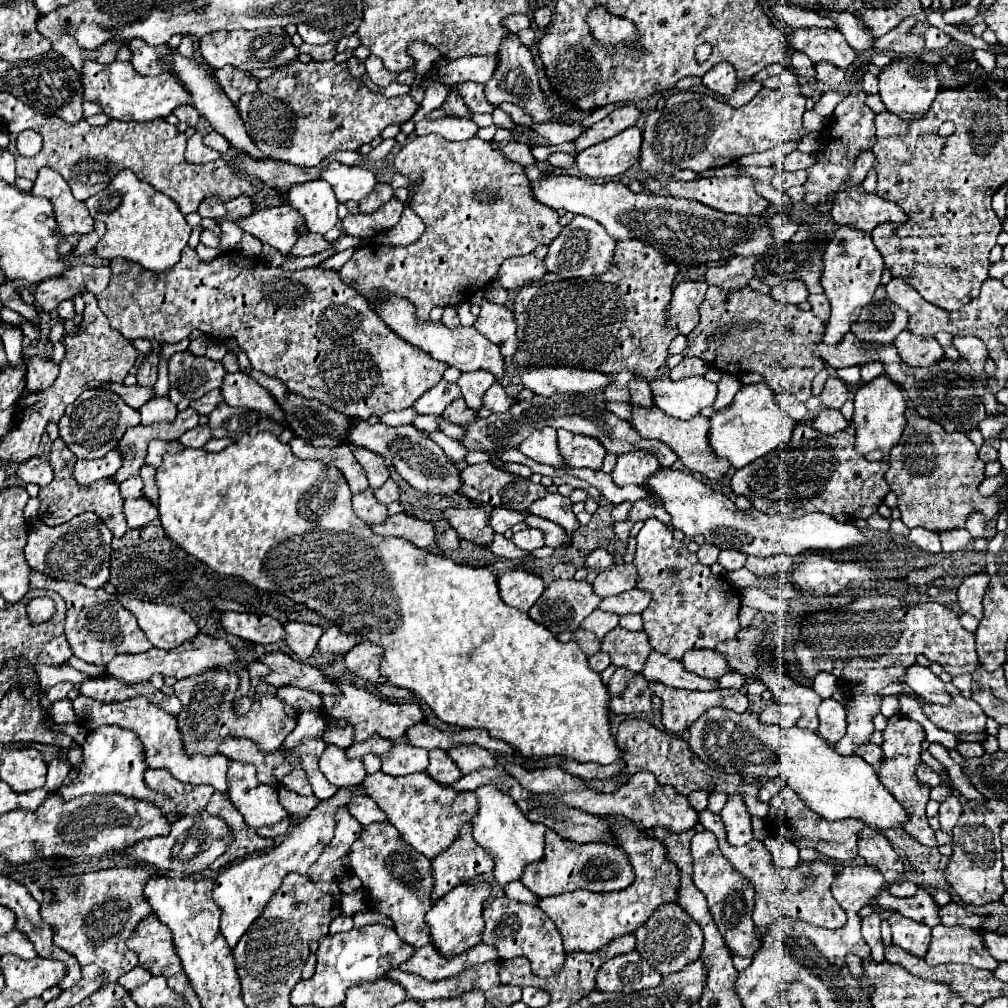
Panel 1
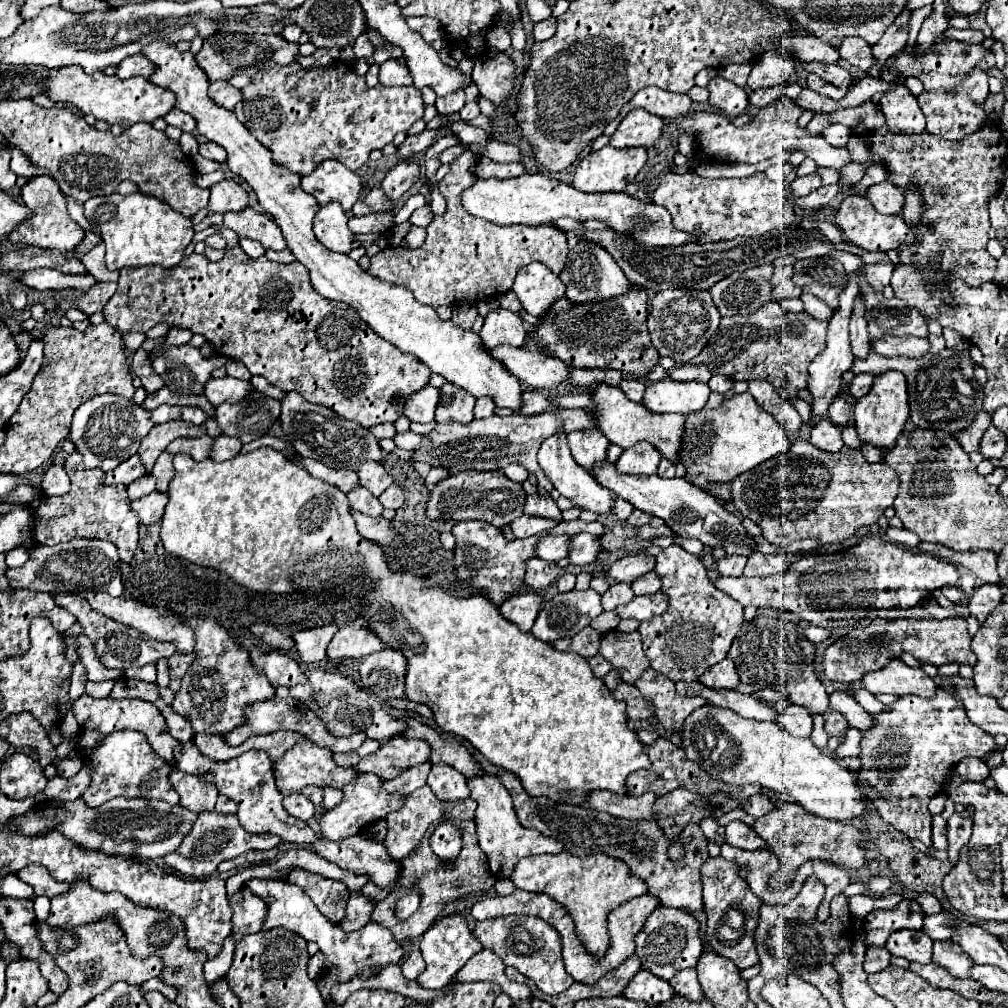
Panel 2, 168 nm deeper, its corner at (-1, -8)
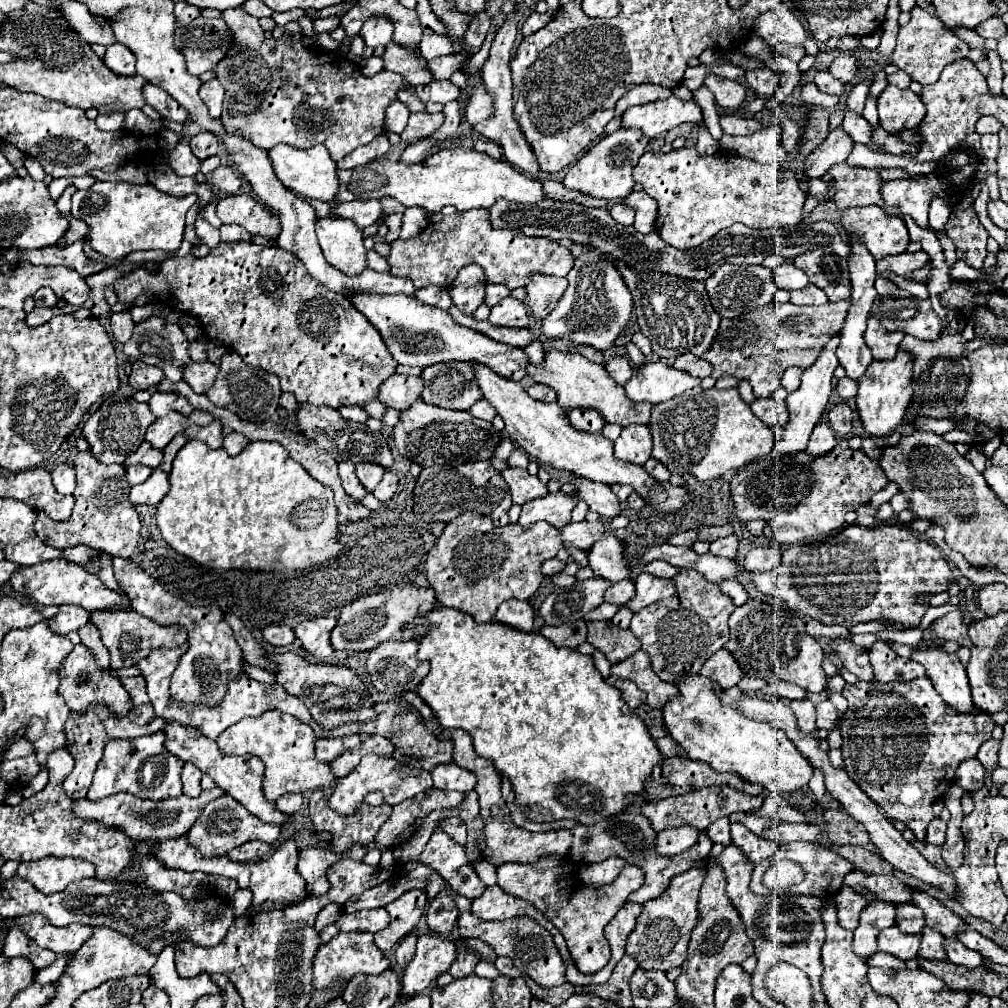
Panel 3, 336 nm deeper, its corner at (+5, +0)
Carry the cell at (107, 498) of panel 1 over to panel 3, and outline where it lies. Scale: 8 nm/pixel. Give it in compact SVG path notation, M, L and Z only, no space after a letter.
M91 451L79 453L75 459L77 473L77 489L75 489L75 509L69 521L53 521L43 511L37 513L35 531L45 545L67 549L73 545L89 545L93 549L101 549L111 557L129 559L139 543L141 523L135 511L135 505L129 501L131 485L125 477L125 465L103 465L99 463Z

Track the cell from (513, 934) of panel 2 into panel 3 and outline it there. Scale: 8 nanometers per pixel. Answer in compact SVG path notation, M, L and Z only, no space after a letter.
M461 913L457 921L459 933L463 939L475 937L485 941L497 955L511 957L515 967L523 973L527 973L535 983L541 987L557 987L565 983L565 963L561 955L557 953L557 947L553 945L553 939L547 929L537 925L529 917L515 917L513 921L479 921L473 917L473 913Z

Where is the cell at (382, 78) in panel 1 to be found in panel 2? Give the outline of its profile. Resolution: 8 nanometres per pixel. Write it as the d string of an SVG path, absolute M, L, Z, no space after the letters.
M389 59L381 63L379 69L379 83L385 87L393 85L413 85L413 77L405 65L401 65L397 59Z

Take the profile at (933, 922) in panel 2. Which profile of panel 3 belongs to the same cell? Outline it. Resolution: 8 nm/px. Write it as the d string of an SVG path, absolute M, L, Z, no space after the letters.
M901 903L901 905L897 905L895 925L897 925L903 933L919 933L919 931L925 927L925 917L923 917L921 909L917 909L915 905Z

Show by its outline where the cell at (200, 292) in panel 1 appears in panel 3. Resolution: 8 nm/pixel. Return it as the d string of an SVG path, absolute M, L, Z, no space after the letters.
M239 241L239 243L219 243L215 249L209 251L207 257L193 257L193 255L185 255L185 257L169 257L161 263L161 267L155 271L155 273L149 273L147 269L135 269L133 273L121 277L117 283L115 283L115 293L119 295L119 301L125 301L129 305L133 305L133 301L143 293L143 291L149 291L155 299L159 299L161 303L169 305L171 309L175 309L177 313L183 313L183 315L191 315L191 317L199 317L201 321L201 331L205 333L207 339L213 339L213 341L221 341L229 351L237 351L241 355L241 359L247 363L247 365L255 365L255 367L261 367L269 373L275 373L279 379L281 379L281 389L283 391L289 391L297 397L299 403L313 403L313 405L327 405L327 407L341 407L341 405L363 405L367 401L375 401L377 399L377 389L381 387L381 383L391 377L395 373L395 367L397 363L393 361L393 357L387 353L385 349L385 343L381 341L381 335L373 329L373 325L365 319L363 313L359 313L345 297L341 297L341 293L333 293L329 289L325 289L323 285L319 285L313 277L309 277L305 265L297 259L297 255L277 247L277 245L267 245L267 247L261 247L261 245L255 245L251 241Z

